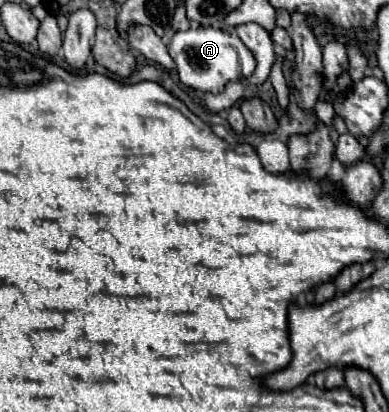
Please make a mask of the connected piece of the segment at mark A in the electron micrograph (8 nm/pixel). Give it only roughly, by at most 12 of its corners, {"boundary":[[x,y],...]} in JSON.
{"boundary":[[175,31],[169,55],[183,85],[209,93],[255,71],[237,35]]}

